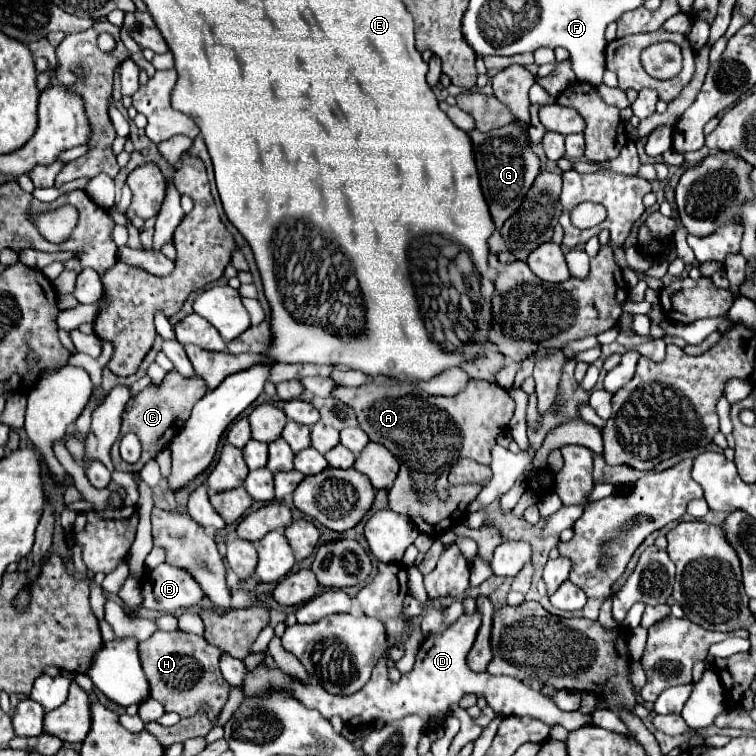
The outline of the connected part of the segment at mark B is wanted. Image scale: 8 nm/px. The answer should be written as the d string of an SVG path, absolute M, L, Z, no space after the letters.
M159 564L143 576L143 606L149 610L179 614L185 608L197 606L205 596L195 578L177 566Z

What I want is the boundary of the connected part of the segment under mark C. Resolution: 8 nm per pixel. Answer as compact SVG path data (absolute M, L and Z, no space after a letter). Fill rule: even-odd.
M177 370L169 372L163 380L161 386L147 386L141 394L133 396L125 408L125 414L121 418L121 436L125 436L127 432L135 432L141 440L141 458L135 464L127 464L123 462L123 458L119 456L117 444L113 446L111 458L115 464L115 470L123 470L123 472L139 472L149 460L155 458L160 447L166 447L170 444L171 439L185 425L191 414L191 408L195 406L197 400L201 400L207 392L207 386L201 378L195 376L195 380L185 380ZM177 420L177 422L176 422Z

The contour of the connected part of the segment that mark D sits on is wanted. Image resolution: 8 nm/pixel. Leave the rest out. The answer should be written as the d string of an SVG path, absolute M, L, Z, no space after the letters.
M475 612L473 616L457 618L443 632L429 636L425 646L421 646L421 650L417 654L413 670L409 674L403 674L397 684L389 682L387 666L385 666L389 658L383 656L379 660L377 668L373 668L373 676L371 676L369 684L363 688L363 692L357 692L353 696L333 696L333 694L325 692L319 684L301 684L297 680L289 680L277 668L257 666L255 672L247 672L247 668L241 660L235 660L235 658L225 656L225 654L221 658L221 672L233 688L241 686L247 696L253 696L253 692L265 692L265 688L289 688L289 692L293 692L297 696L297 700L301 700L307 708L317 708L325 718L341 716L345 724L351 724L351 728L359 728L363 724L377 722L377 720L383 720L383 722L399 720L401 716L407 716L411 712L425 716L425 722L429 722L433 726L437 716L445 714L447 706L453 702L459 702L465 694L477 694L477 696L483 694L488 705L495 712L505 714L505 716L533 716L545 724L561 724L569 732L575 728L583 728L585 724L587 726L593 724L591 714L563 712L557 708L557 704L553 704L553 700L541 696L541 692L537 692L537 690L531 690L529 686L525 686L517 678L491 676L487 672L473 674L467 668L465 658L467 658L473 642L475 642L479 626L481 626L481 614Z

